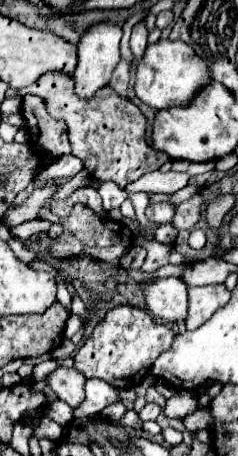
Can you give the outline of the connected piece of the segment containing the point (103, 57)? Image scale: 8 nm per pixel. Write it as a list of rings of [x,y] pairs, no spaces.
[[[102,21],[102,23],[96,23],[92,25],[78,41],[78,65],[76,65],[76,71],[74,71],[74,81],[76,81],[76,95],[80,95],[82,99],[90,99],[94,95],[94,91],[98,91],[100,87],[108,85],[110,81],[110,75],[114,71],[114,67],[118,65],[120,61],[120,37],[122,37],[122,25],[124,21],[120,23],[114,23],[114,21]]]

